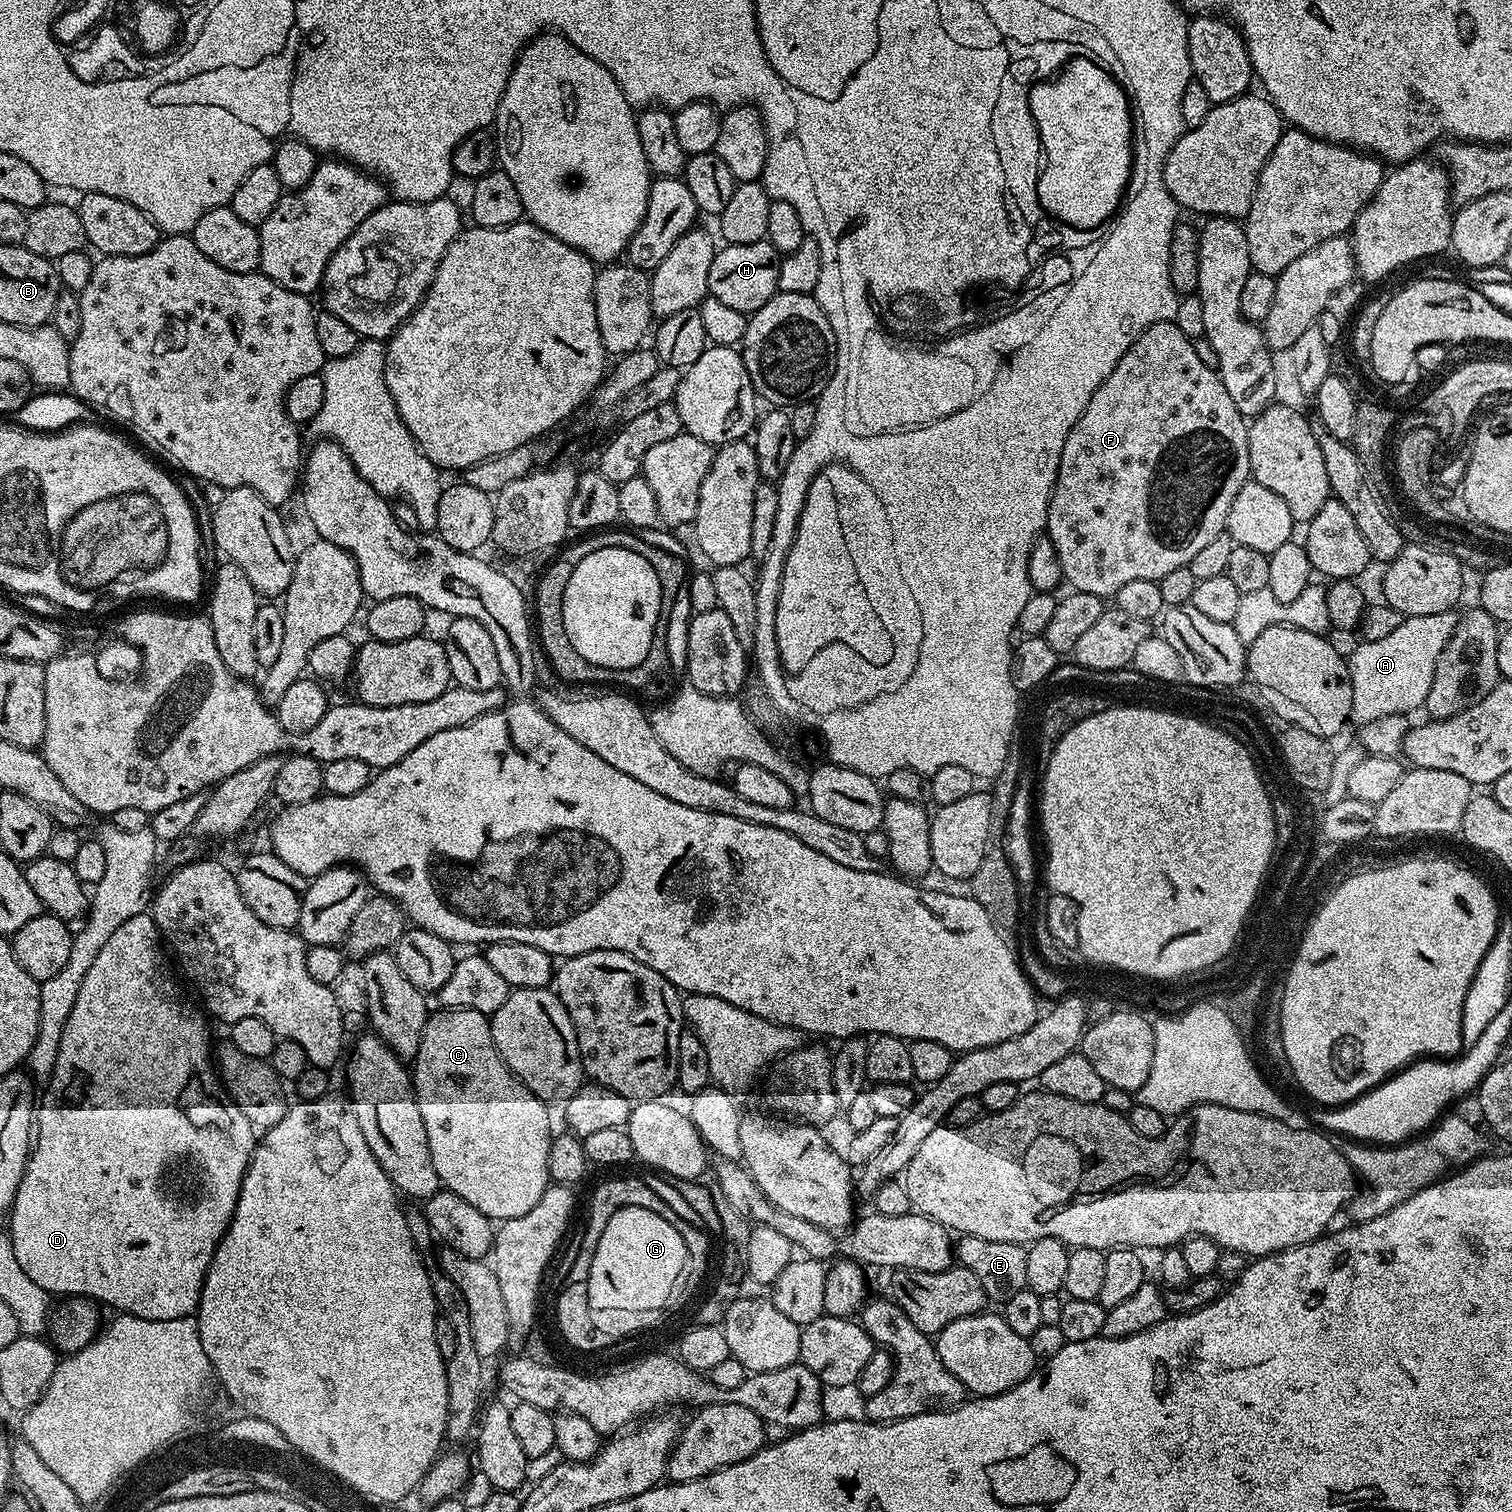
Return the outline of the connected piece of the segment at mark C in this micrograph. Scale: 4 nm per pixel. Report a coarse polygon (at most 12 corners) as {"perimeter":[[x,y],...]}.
{"perimeter":[[485,1013],[429,1015],[410,1072],[434,1170],[493,1222],[547,1190],[549,1105]]}

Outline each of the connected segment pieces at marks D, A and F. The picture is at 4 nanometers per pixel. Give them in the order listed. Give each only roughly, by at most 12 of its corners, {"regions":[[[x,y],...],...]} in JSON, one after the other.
{"regions":[[[147,911],[10,1213],[56,1298],[195,1313],[257,1129]],[[1455,611],[1409,616],[1347,657],[1357,725],[1428,697]],[[1173,321],[1058,462],[1069,589],[1163,581],[1225,531],[1249,421]]]}

